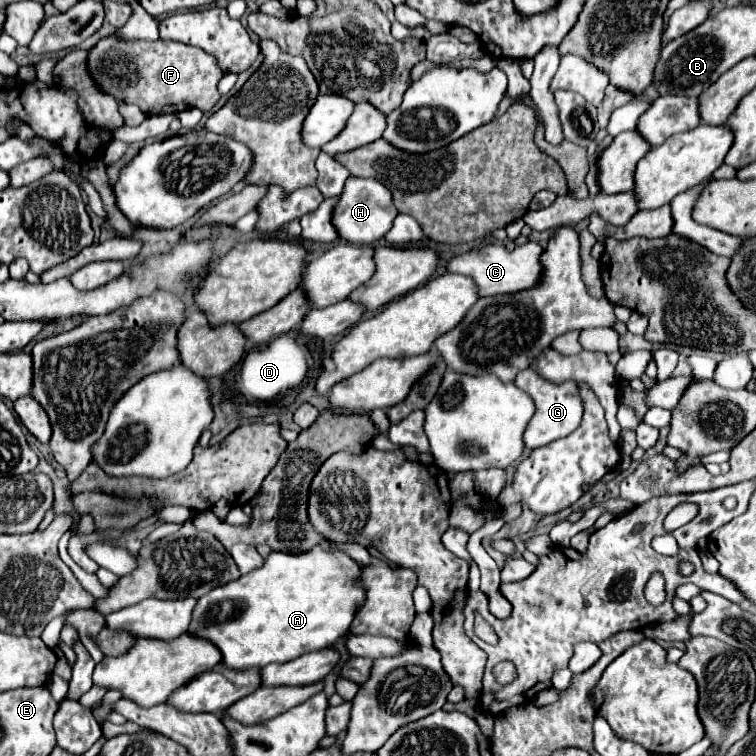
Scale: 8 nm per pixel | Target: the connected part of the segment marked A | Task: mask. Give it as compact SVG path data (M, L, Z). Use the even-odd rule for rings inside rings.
M318 546L314 548L314 552L306 552L306 556L286 556L282 552L272 552L262 568L240 576L238 580L216 586L214 590L198 598L186 634L210 640L222 652L222 664L230 670L250 670L262 668L270 662L290 662L302 654L328 648L332 642L348 634L356 608L364 600L364 590L356 586L356 578L358 564L348 554L338 550ZM224 600L234 602L234 614L224 622L206 620L210 608L222 604Z

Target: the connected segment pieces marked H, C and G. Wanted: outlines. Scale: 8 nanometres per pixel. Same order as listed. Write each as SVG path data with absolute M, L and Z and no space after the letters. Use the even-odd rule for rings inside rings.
M350 176L338 198L338 204L334 206L332 224L344 242L356 244L356 246L372 246L374 242L382 240L384 234L392 228L396 214L398 212L392 204L392 194L384 184L378 184L372 178Z
M494 242L450 258L446 268L450 274L462 274L472 278L480 296L496 296L506 292L520 292L522 288L532 288L540 276L540 264L538 264L540 254L542 246L536 242L526 242L522 246L516 246L512 252L508 252L502 244Z
M526 368L522 370L514 384L526 392L534 406L536 406L536 412L534 416L530 418L526 430L524 430L524 446L526 448L540 448L552 440L558 440L558 438L564 438L568 436L574 428L578 428L580 420L582 420L582 400L578 396L578 390L576 390L576 384L574 382L566 382L566 384L552 384L548 380L544 380L542 376L538 376L532 368Z

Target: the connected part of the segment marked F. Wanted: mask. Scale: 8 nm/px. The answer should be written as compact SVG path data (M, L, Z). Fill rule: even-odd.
M116 32L110 36L104 36L90 52L88 52L88 72L94 84L108 96L114 96L118 104L136 104L144 114L178 114L188 108L198 108L202 112L208 112L218 100L220 92L216 88L218 80L224 76L222 70L216 66L216 60L202 52L202 48L186 46L182 42L172 40L128 40L118 36Z

